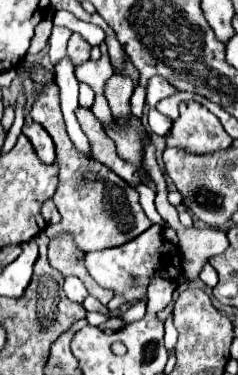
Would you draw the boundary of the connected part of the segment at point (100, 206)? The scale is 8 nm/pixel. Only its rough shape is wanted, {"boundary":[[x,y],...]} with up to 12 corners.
{"boundary":[[44,84],[30,116],[56,144],[62,216],[82,252],[122,246],[148,230],[138,192],[68,138],[60,88]]}

